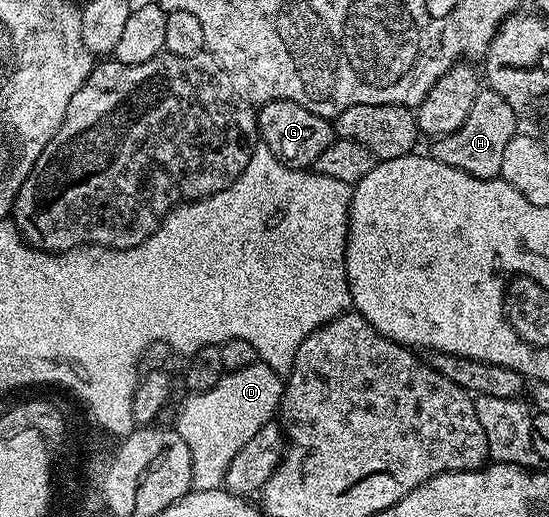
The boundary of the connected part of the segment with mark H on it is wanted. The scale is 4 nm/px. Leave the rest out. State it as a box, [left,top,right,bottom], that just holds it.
[429,89,517,179]

